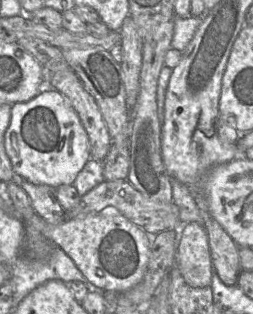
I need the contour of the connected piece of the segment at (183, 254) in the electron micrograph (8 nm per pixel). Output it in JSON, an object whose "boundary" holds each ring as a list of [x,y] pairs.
{"boundary":[[[201,223],[181,224],[178,230],[176,267],[191,287],[211,286],[213,266],[208,236]]]}

